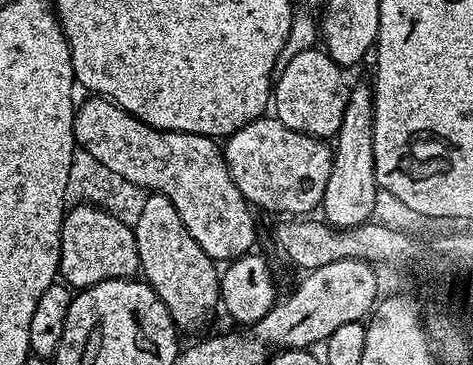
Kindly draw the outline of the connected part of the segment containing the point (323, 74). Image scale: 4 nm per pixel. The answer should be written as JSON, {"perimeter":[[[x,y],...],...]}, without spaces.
{"perimeter":[[[323,49],[290,55],[287,56],[288,64],[286,59],[274,79],[270,103],[275,118],[280,119],[282,125],[291,131],[315,139],[331,140],[342,125],[342,113],[346,113],[350,83],[344,80],[345,72]]]}

